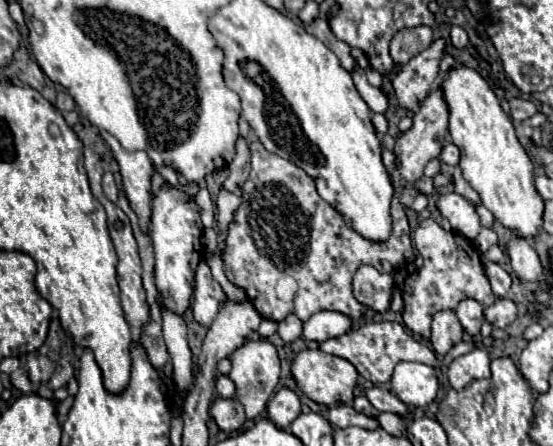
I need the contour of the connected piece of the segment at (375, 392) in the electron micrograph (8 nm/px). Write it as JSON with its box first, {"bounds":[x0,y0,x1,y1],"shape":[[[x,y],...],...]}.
{"bounds":[364,387,410,419],"shape":[[[370,387],[364,391],[364,395],[378,411],[392,411],[406,419],[410,417],[410,409],[396,395],[392,395],[386,387]]]}

